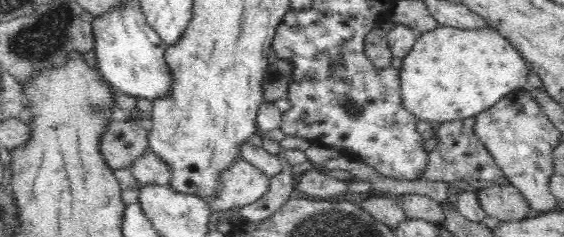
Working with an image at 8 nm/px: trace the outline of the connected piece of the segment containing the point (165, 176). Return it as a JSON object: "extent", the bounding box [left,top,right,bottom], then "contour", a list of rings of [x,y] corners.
{"extent":[132,147,174,187],"contour":[[[150,147],[140,157],[136,157],[136,161],[132,163],[132,173],[140,185],[148,185],[148,183],[154,185],[156,183],[156,185],[170,187],[170,183],[174,179],[172,167]]]}

